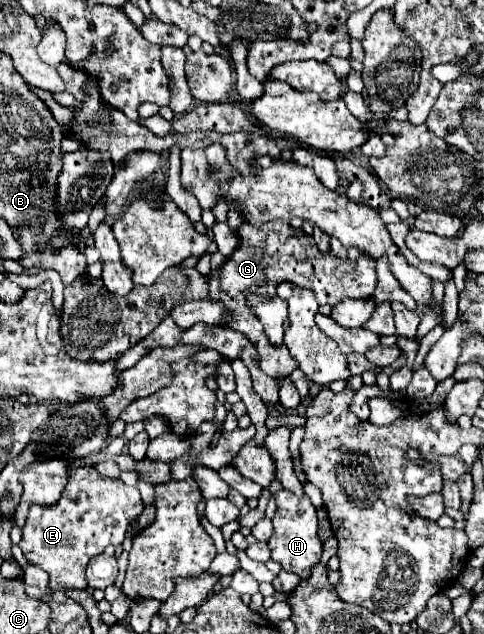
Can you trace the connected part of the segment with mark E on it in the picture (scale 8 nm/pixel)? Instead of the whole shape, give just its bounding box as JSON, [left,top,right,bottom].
[19,466,145,590]

